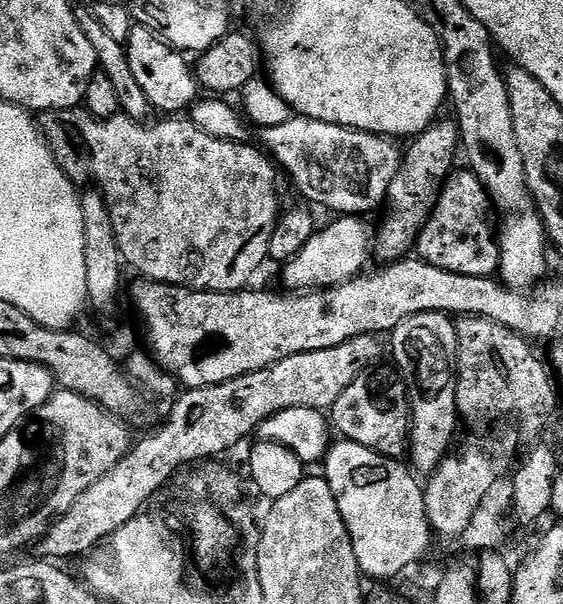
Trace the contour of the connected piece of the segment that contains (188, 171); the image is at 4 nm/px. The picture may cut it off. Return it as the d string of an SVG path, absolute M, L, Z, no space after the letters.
M73 107L72 109L64 109L63 111L41 112L41 114L37 116L36 122L38 130L42 132L42 138L46 140L46 143L50 147L50 151L54 155L54 160L56 160L60 165L60 169L64 172L64 174L76 185L86 185L82 183L86 183L89 179L91 179L91 181L94 182L91 184L93 184L97 190L101 191L102 197L108 207L108 213L111 217L112 229L116 235L116 245L118 246L118 251L121 253L123 264L125 264L127 268L135 267L135 269L139 271L137 273L139 276L152 279L156 283L171 283L173 287L187 286L196 291L241 291L247 286L247 284L249 284L246 282L248 282L249 279L261 269L262 262L267 262L268 256L266 250L268 249L268 241L272 237L272 229L278 223L280 206L278 207L278 177L274 173L274 171L276 172L275 164L271 162L271 160L267 158L267 156L263 154L257 146L254 148L250 147L251 144L249 142L233 143L232 141L220 141L220 137L210 137L208 133L204 133L200 129L196 129L196 125L188 117L162 117L159 119L162 119L159 123L152 123L153 121L138 122L134 119L130 119L129 116L123 113L117 113L110 119L97 119L97 117L90 115L89 112L82 107Z

